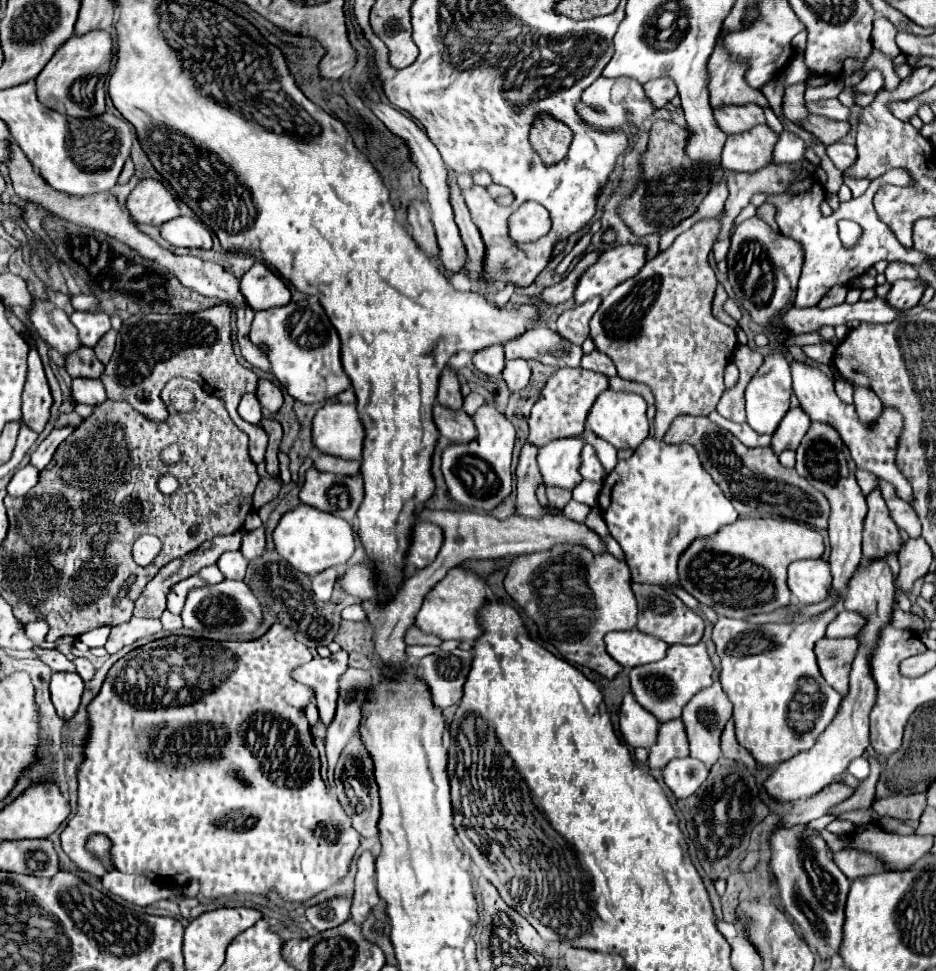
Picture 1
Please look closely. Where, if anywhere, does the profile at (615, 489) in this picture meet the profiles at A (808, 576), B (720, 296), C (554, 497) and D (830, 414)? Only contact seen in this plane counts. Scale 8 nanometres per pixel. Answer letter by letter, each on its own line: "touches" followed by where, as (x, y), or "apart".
A: apart
B: apart
C: apart
D: apart

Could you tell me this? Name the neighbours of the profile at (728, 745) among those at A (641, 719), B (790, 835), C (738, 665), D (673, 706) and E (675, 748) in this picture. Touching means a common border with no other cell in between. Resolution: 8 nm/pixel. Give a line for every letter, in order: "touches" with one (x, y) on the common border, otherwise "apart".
A: apart
B: apart
C: touches (741, 744)
D: apart
E: apart

